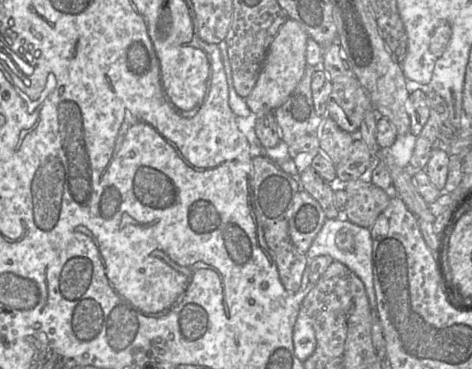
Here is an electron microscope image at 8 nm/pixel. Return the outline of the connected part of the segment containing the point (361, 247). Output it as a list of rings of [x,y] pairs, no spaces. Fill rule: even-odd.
[[[337,218],[327,219],[305,255],[310,260],[319,255],[328,255],[333,258],[333,260],[345,264],[363,282],[371,310],[375,310],[378,315],[373,285],[372,239],[370,228],[356,225],[349,220],[342,221]]]

